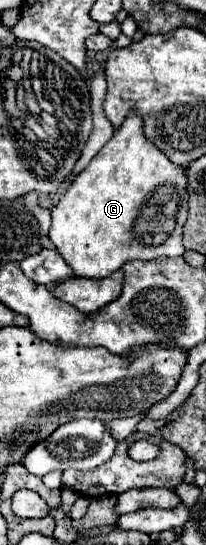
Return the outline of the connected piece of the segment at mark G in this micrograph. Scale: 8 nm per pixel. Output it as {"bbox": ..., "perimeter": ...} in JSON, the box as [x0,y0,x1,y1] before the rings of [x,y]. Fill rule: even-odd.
{"bbox":[48,110,188,278],"perimeter":[[[132,110],[132,114],[128,114],[128,118],[122,122],[122,126],[114,130],[112,138],[106,142],[106,146],[92,158],[92,162],[80,174],[76,174],[70,188],[62,194],[60,202],[52,208],[52,226],[50,226],[48,236],[56,244],[56,250],[62,254],[62,258],[72,266],[76,276],[106,278],[112,272],[120,270],[130,260],[156,260],[160,256],[182,256],[184,254],[182,226],[186,224],[186,218],[188,218],[188,176],[186,176],[186,168],[176,166],[162,150],[156,150],[156,146],[152,146],[152,142],[148,142],[148,138],[144,138],[144,122],[142,122],[140,114],[136,114],[136,110]]]}

